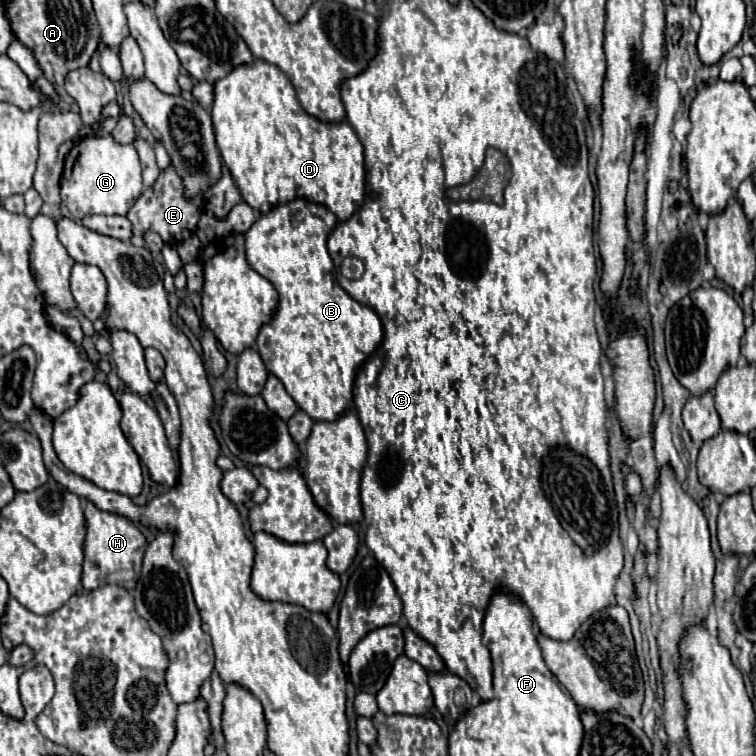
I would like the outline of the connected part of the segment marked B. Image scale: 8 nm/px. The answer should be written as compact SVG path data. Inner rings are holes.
M294 200L272 208L268 214L260 216L260 220L256 220L254 226L246 232L246 258L250 266L260 276L270 280L280 294L278 310L272 322L262 326L256 338L256 348L268 372L280 378L298 408L306 412L314 422L334 422L352 408L354 378L368 356L380 346L384 334L378 314L374 314L374 310L368 306L352 300L336 280L334 262L326 248L330 230L334 230L336 224L338 218L326 206L312 204L308 200Z

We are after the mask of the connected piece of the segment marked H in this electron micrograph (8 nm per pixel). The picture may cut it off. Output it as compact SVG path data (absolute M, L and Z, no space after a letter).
M84 502L86 516L86 542L84 542L84 576L82 586L86 590L96 590L102 584L118 584L126 590L134 590L144 558L144 550L148 546L140 528L124 516L110 514L98 510L92 502Z

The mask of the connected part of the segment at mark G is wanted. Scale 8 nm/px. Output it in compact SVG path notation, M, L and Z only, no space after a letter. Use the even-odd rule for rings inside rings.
M110 134L104 138L86 136L78 140L78 144L66 156L60 180L60 196L70 214L78 220L88 214L126 216L142 192L142 166L132 144L116 144Z

